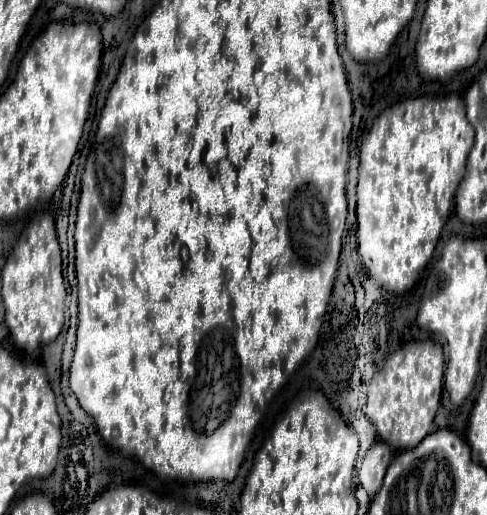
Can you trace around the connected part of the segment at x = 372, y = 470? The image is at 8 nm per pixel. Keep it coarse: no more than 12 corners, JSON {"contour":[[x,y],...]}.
{"contour":[[377,441],[365,455],[359,481],[375,497],[393,451]]}

